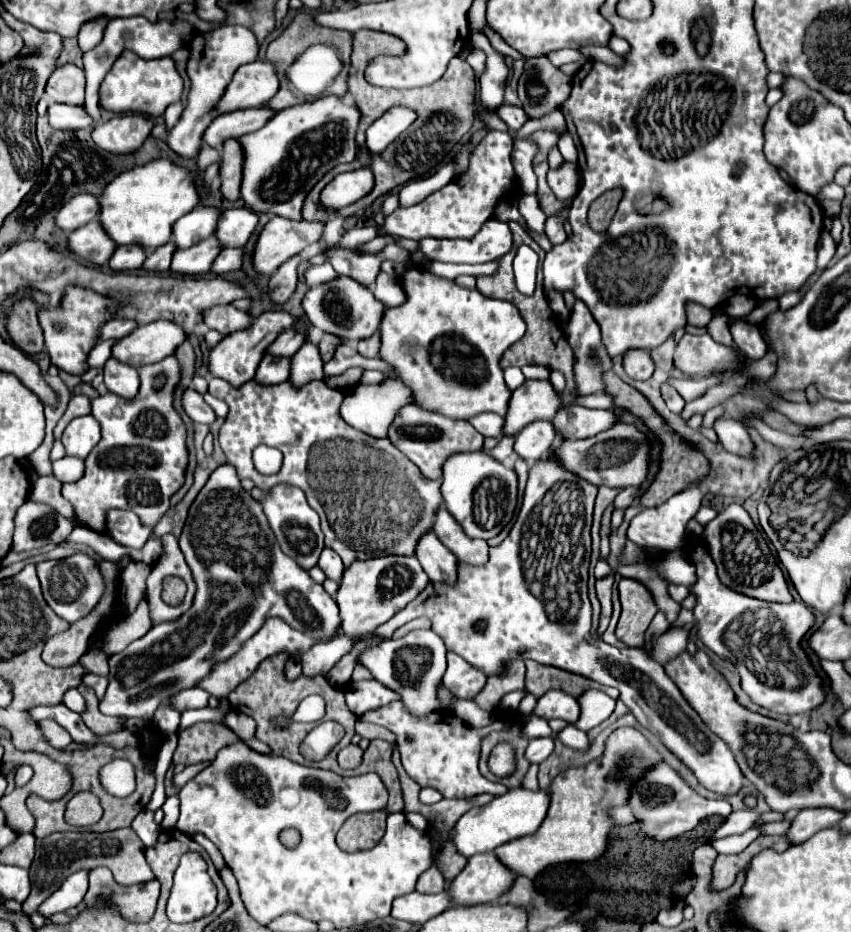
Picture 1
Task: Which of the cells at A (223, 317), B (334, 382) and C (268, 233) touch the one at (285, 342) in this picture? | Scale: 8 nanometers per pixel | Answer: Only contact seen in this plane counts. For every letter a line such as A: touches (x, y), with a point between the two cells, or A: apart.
A: apart
B: apart
C: apart

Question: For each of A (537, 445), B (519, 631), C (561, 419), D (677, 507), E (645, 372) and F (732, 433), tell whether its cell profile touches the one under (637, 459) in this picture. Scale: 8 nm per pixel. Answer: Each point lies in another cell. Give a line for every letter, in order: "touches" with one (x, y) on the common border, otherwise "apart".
A: touches (551, 449)
B: touches (572, 472)
C: touches (589, 436)
D: apart
E: apart
F: apart

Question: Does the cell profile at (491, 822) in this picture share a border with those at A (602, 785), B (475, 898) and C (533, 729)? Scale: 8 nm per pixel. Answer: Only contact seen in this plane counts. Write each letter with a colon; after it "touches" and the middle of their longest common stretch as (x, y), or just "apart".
A: touches (534, 831)
B: touches (480, 853)
C: apart

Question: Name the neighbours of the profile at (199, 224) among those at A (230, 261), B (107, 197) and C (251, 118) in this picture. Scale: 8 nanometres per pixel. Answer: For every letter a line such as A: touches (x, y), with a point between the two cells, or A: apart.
A: apart
B: touches (178, 219)
C: apart

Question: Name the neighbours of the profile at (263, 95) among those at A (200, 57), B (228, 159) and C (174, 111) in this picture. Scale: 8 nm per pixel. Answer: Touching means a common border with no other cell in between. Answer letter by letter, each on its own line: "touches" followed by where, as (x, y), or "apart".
A: touches (229, 82)
B: apart
C: apart

